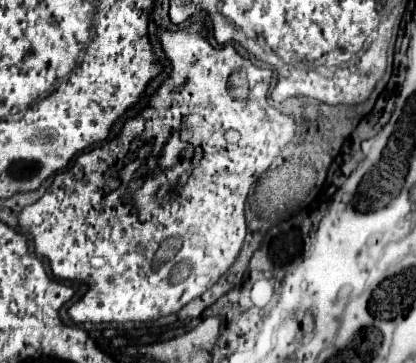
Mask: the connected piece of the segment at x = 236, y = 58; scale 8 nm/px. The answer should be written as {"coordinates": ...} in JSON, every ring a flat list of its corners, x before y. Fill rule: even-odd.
{"coordinates":[[192,23,192,25,182,27,182,29,178,29,178,31,170,31,170,29,164,29,164,27,156,27,156,35,158,35,158,41,162,43,164,55,166,55,166,59,168,59,170,75,168,75,168,79,162,83,159,89,156,89,154,94,150,96,149,105,139,109,138,115,132,117,132,119,124,121,124,125,122,125,122,130,118,136,108,140,108,143,104,143,102,147,96,147,92,149,92,151,79,154,79,157,77,157,74,162,74,167,68,169,68,171,64,171,64,173,60,173,60,175,56,175,54,181,52,181,52,185,46,189,46,193,44,193,36,203,24,207,24,209,20,211,20,215,18,215,18,225,20,225,20,229,24,229,24,231,28,231,28,233,32,235,36,255,42,255,42,257,46,257,46,259,50,261,50,269,52,269,54,277,62,277,64,281,72,281,72,283,86,283,86,293,84,293,84,297,78,299,76,303,72,303,72,305,68,307,68,317,70,317,76,325,80,325,80,323,128,323,128,321,132,321,132,323,142,321,142,323,144,323,144,321,156,321,156,319,160,319,160,317,178,313,186,303,190,303,192,299,200,297,206,289,210,289,210,287,234,265,234,261,236,261,236,257,240,255,240,249,242,249,242,245,244,245,244,237,246,237,248,233,246,217,244,217,244,207,246,207,246,199,248,199,250,187,252,187,252,185,260,179,260,175,272,165,272,161,280,155,280,151,296,137,296,129,298,129,296,119,294,119,294,117,284,117,284,113,282,113,280,109,272,107,272,105,268,103,268,99,266,99,268,89,270,89,270,81,272,81,272,69,258,69,250,59,240,57,240,53,238,53,232,45,226,45,226,47,220,47,220,49,218,49,218,47,212,47,210,41,208,41,208,31,206,31,204,23],[180,115,186,115,186,117,188,117,188,125,184,125,182,131,180,131,182,139,184,139,186,143,192,143,192,145,202,145,202,149,204,149,202,163,200,163,200,167,196,167,196,169,192,171,192,175,190,175,186,187,182,189,180,197,178,197,174,203,166,203,166,205,162,203,162,207,156,207,156,209,152,211,152,221,150,221,150,223,140,223,140,221,138,221,138,215,136,215,136,211,130,207,130,203,116,203,116,209,118,209,118,205,120,205,120,213,110,213,110,211,114,211,114,205,108,207,108,209,106,209,106,207,100,207,100,209,92,207,92,195,98,195,98,197,102,199,102,193,108,191,108,189,112,189,112,185,114,185,116,175,112,175,110,179,104,179,104,181,102,181,104,171,106,171,108,167,112,167,114,163,122,165,122,163,128,163,128,161,132,161,132,159,136,157,136,153,130,151,132,139,134,139,134,137,142,137,142,139,146,139,146,141,152,141,152,143,154,143,154,149,152,149,146,157,158,157,162,145,164,145,164,143,168,141,168,137,170,137,172,127,180,127],[228,129,236,129,236,131,240,133,240,139,238,139,236,143,228,143,228,141,224,139,224,133,226,133],[158,249,160,249,160,267,154,269,152,261,154,261,154,255,156,255]]}

